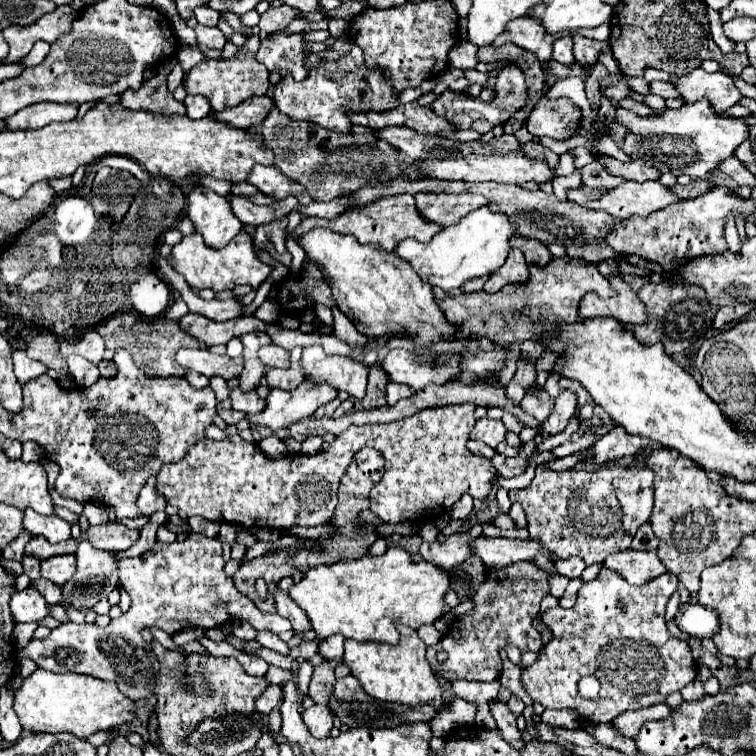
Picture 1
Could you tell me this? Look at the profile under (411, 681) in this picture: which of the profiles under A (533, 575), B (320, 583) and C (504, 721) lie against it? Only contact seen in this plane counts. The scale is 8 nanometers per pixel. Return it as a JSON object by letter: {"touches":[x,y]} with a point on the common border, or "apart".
{"A":{"touches":[429,663]},"B":{"touches":[385,642]},"C":"apart"}

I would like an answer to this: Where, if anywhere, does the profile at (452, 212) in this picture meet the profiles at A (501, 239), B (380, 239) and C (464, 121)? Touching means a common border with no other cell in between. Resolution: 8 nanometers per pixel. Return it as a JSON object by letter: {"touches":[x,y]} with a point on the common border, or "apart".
{"A":{"touches":[463,216]},"B":{"touches":[422,217]},"C":"apart"}

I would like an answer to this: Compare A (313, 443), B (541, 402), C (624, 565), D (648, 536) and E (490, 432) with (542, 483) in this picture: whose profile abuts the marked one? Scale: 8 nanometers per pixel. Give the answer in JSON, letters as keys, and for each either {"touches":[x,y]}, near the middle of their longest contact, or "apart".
{"A":"apart","B":"apart","C":{"touches":[615,551]},"D":{"touches":[636,531]},"E":"apart"}

